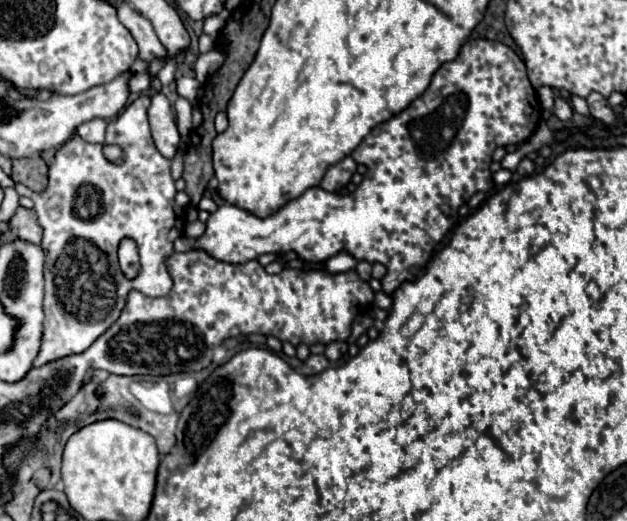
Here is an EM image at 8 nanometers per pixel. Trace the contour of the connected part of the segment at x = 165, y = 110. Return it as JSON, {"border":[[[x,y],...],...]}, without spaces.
{"border":[[[155,94],[151,98],[151,108],[149,108],[149,124],[151,124],[151,134],[157,150],[173,160],[177,148],[179,148],[179,132],[169,108],[169,102],[163,94]]]}

